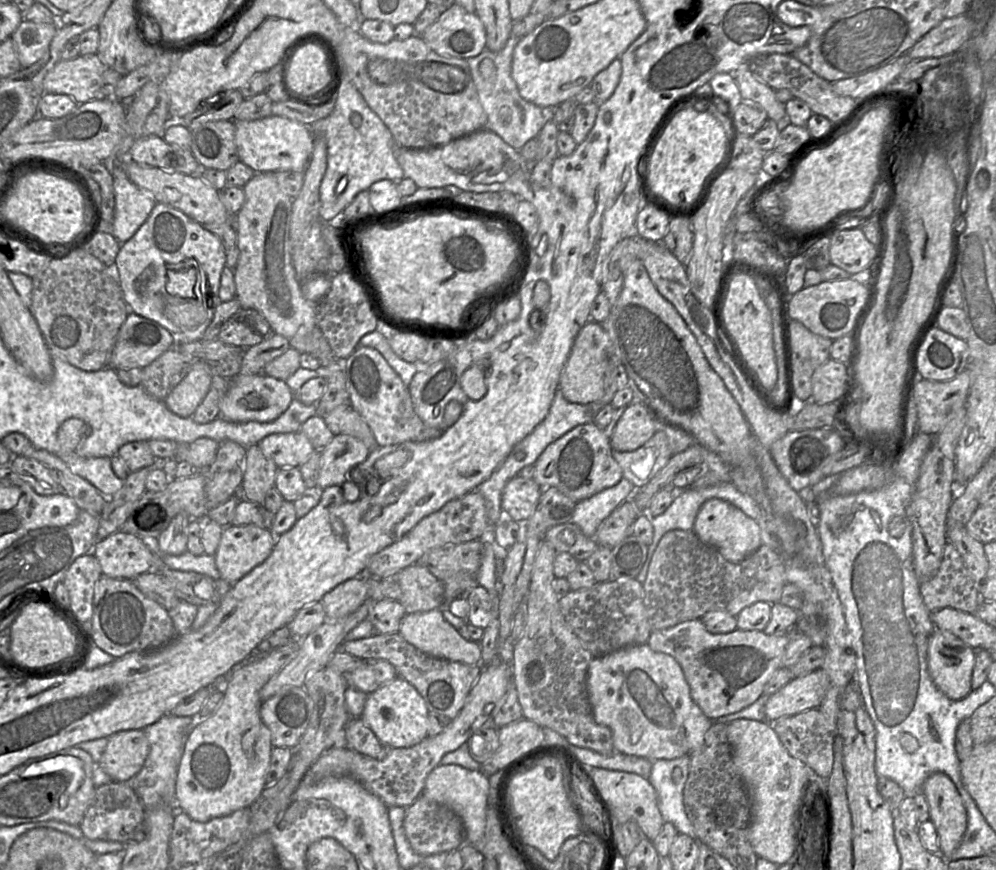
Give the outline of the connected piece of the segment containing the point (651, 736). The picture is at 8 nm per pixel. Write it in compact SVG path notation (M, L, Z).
M647 643L593 657L587 672L587 692L594 720L611 730L614 751L618 753L651 761L691 755L703 745L704 736L713 724L693 701L679 663L666 653L652 650Z

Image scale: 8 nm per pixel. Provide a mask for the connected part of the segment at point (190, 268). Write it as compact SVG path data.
M193 259L168 265L166 290L169 294L196 299L194 287L197 280L200 280L200 272L196 261Z

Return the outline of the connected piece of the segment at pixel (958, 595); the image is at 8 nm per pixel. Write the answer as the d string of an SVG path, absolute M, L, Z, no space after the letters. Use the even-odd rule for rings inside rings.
M949 541L945 545L938 572L920 583L919 589L929 611L951 607L975 613L980 602L980 593L962 556Z

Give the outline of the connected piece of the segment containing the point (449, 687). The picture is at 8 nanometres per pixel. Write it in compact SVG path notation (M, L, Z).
M399 632L375 633L362 639L345 640L340 649L364 660L386 660L394 666L399 677L415 687L430 713L446 716L451 720L463 708L471 688L483 670L481 662L479 665L468 665L423 653L408 643Z

